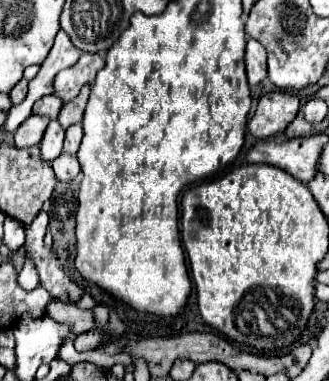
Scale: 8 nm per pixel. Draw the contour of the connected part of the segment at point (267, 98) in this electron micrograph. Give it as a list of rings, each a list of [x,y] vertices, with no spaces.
[[[272,91],[260,97],[254,117],[248,121],[248,133],[256,139],[266,139],[282,133],[296,117],[300,99],[292,93]]]

